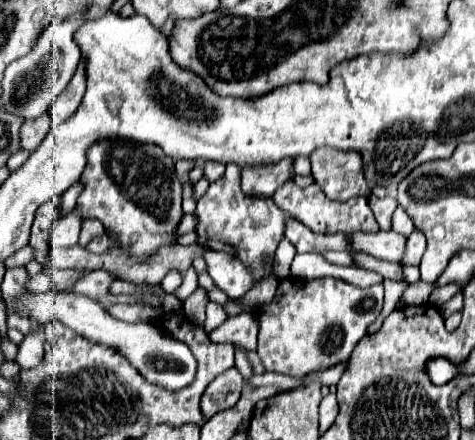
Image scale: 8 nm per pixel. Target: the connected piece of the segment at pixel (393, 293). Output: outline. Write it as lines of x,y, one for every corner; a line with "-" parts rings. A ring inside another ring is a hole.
385,279
383,281
383,285
385,289
383,310
381,311
379,318
371,324
371,330
367,330
367,332
375,332
375,330
379,330
379,328
381,328
381,324
383,324
385,318
395,310
395,304
398,302
398,299
401,298
402,293
410,283
407,281
397,282

